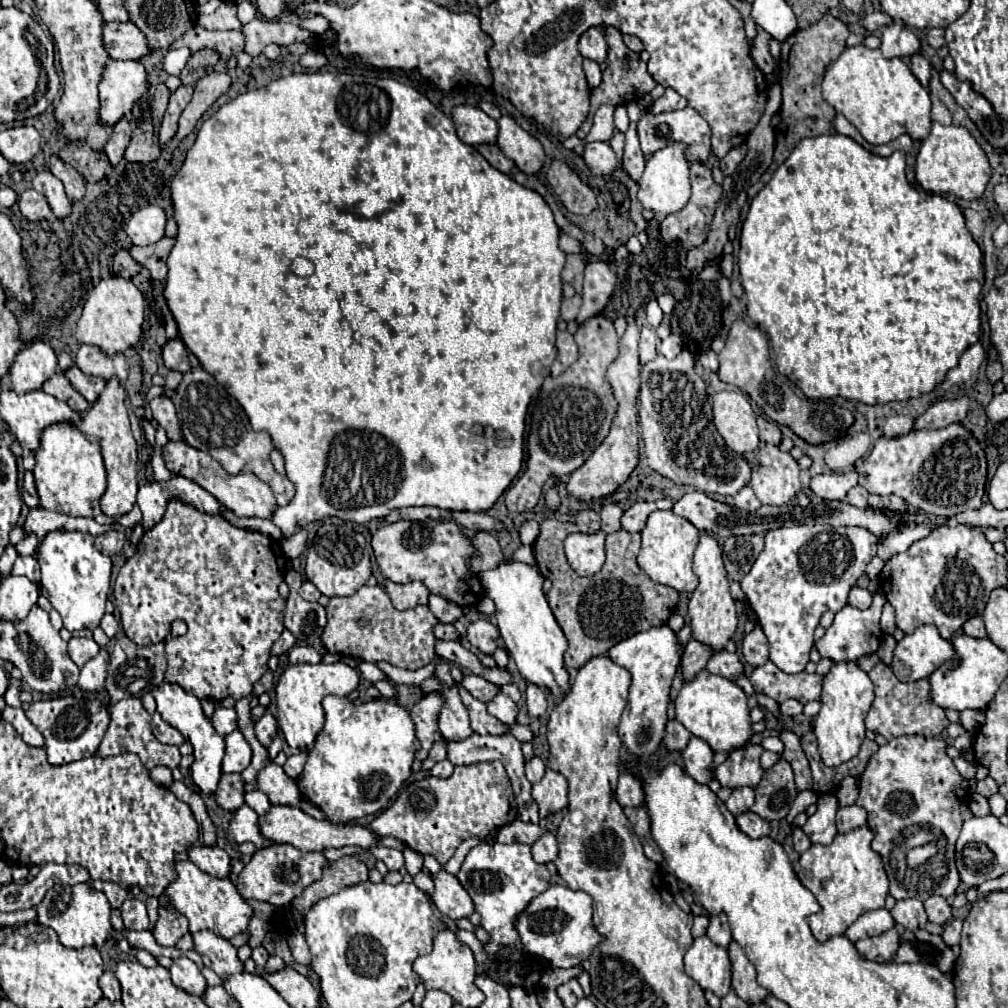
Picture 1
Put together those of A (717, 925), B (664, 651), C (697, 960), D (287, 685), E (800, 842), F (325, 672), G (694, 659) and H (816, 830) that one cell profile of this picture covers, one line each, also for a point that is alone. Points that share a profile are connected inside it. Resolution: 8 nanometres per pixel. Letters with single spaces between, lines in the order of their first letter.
A
B
C
D F
E
G
H

